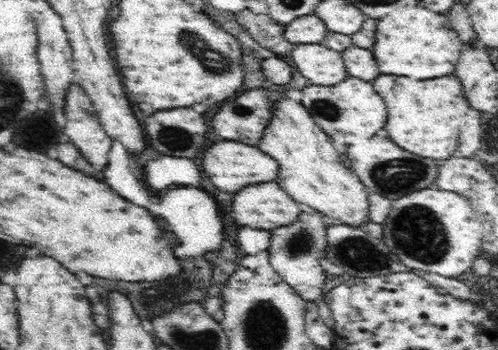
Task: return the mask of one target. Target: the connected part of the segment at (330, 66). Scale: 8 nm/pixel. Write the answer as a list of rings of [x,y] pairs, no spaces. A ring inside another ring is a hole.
[[[321,43],[297,44],[288,54],[298,72],[317,85],[336,84],[348,76],[342,57]]]

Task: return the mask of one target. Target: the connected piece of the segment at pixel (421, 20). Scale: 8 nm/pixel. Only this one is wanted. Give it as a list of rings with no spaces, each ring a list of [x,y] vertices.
[[[404,6],[396,8],[376,21],[375,41],[371,53],[382,74],[409,76],[411,79],[426,80],[434,77],[450,76],[458,62],[465,44],[460,40],[456,31],[450,26],[444,13],[438,13],[422,6]]]

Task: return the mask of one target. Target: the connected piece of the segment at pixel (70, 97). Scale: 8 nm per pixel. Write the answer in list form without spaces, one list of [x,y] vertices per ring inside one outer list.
[[[75,82],[67,89],[63,114],[66,117],[66,126],[62,128],[63,134],[68,136],[70,143],[90,163],[90,176],[103,181],[102,170],[108,162],[112,140],[99,124],[87,94]]]

